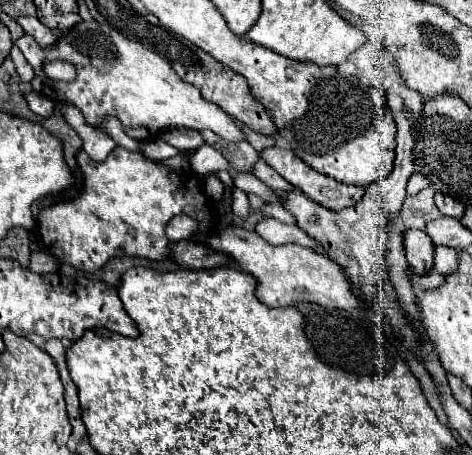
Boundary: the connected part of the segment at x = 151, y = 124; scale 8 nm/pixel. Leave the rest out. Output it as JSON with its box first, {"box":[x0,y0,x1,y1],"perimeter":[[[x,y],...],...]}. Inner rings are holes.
{"box":[16,21,246,143],"perimeter":[[[98,21],[76,25],[66,35],[62,35],[56,47],[46,49],[46,53],[30,35],[20,37],[16,45],[36,71],[32,89],[44,93],[50,99],[64,99],[66,103],[76,105],[92,127],[98,127],[104,115],[116,115],[122,121],[126,135],[138,141],[158,139],[168,127],[186,127],[194,131],[210,129],[226,143],[246,139],[236,121],[230,119],[228,113],[224,113],[218,105],[206,101],[198,87],[182,81],[164,57],[146,49],[138,41],[124,37],[116,29],[110,31],[108,25]],[[44,59],[62,59],[72,63],[76,67],[76,81],[64,83],[50,79],[42,71]]]}

